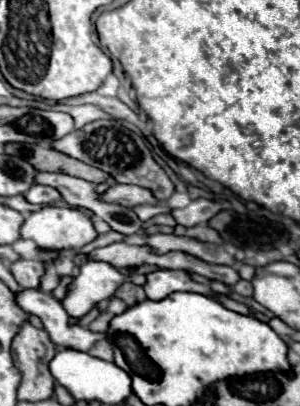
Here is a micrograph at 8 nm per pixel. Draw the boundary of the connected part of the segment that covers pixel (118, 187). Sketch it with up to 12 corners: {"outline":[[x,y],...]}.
{"outline":[[111,184],[101,196],[127,208],[155,204],[149,190]]}

